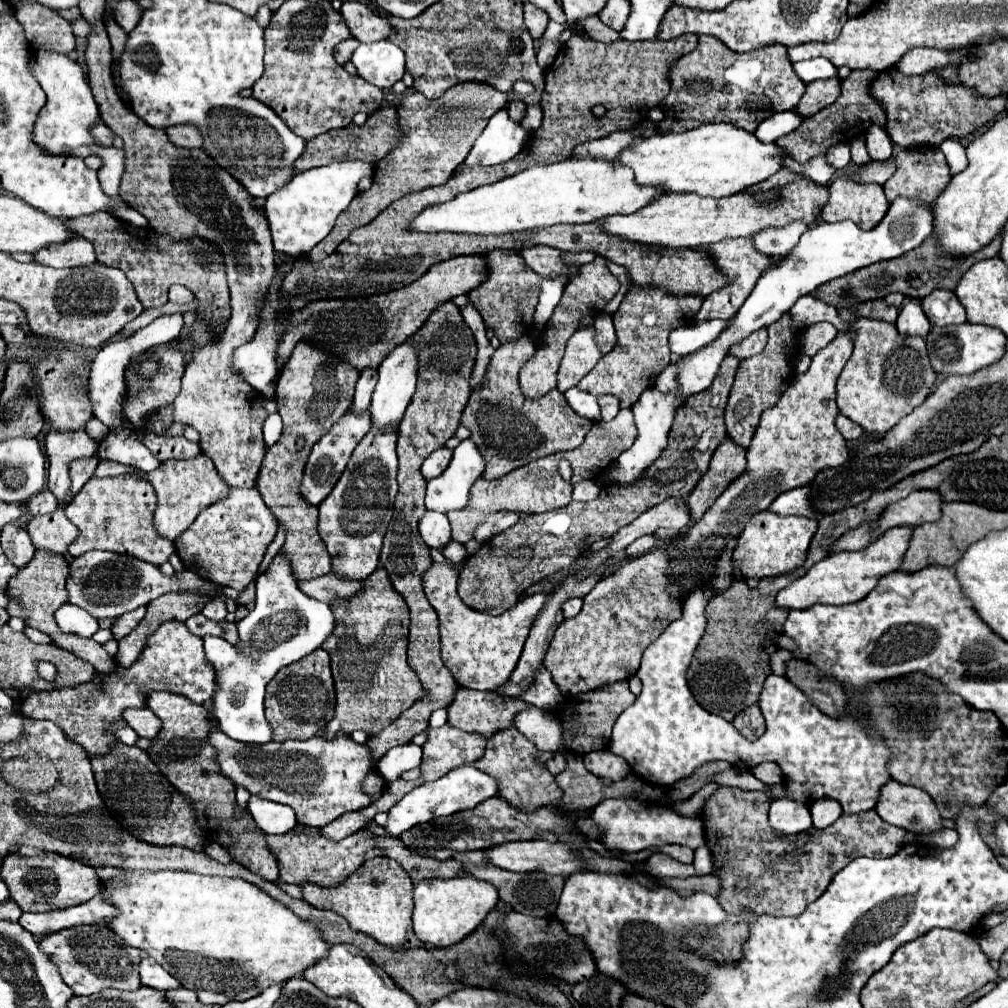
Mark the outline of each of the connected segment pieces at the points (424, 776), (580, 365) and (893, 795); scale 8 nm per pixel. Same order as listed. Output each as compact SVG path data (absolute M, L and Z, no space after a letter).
M441 726L427 730L427 744L423 744L421 782L439 780L451 768L473 764L485 752L485 738L467 734L455 726Z
M593 326L577 330L567 344L565 356L561 360L557 390L567 392L569 388L577 386L583 376L587 376L593 366L601 360L601 352L593 340Z
M889 780L879 790L875 810L885 822L909 832L933 834L943 828L943 818L933 798L925 790L895 780Z

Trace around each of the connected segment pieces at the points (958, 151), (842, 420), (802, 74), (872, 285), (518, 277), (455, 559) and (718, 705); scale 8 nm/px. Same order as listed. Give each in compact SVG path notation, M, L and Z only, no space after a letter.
M955 140L955 152L953 150L943 150L945 160L951 168L951 176L959 174L963 168L967 168L967 156L965 156L965 148Z
M841 414L837 416L837 428L839 428L839 432L843 434L845 440L857 440L857 438L863 434L863 428L859 428L859 424L847 420L847 418L841 416Z
M813 58L807 62L795 62L793 68L805 84L819 80L819 78L823 78L823 80L825 78L837 78L837 68L827 58Z
M1001 234L987 244L987 248L981 248L979 252L973 252L971 256L963 256L963 260L947 260L947 256L943 256L943 260L935 258L935 244L931 244L931 240L927 238L919 248L895 258L895 260L887 260L887 262L879 262L867 268L861 268L857 272L851 272L851 276L843 276L839 280L831 280L819 288L815 288L815 292L811 292L811 296L835 306L837 310L843 306L851 306L855 302L867 302L867 300L875 300L875 298L883 298L891 292L901 292L903 296L909 298L917 298L923 300L925 296L929 296L933 290L937 288L945 288L945 290L955 290L959 284L959 278L967 272L967 268L983 258L991 258L997 256L1001 248Z
M493 250L487 254L487 280L467 296L475 304L485 326L493 328L499 342L505 344L535 328L533 312L539 298L539 274L527 268L519 250Z
M449 542L447 548L443 548L443 556L453 562L453 564L463 564L467 560L467 550L463 544L457 544L457 542Z
M781 576L759 580L757 588L749 588L739 580L707 604L707 628L687 668L687 684L707 712L729 722L759 700L763 680L771 674L769 656L779 648L775 638L783 634L783 624L789 616L789 608L775 604L775 596L783 588L777 586L777 578Z

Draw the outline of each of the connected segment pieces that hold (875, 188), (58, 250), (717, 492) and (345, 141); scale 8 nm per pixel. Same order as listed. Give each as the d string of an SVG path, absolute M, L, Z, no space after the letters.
M833 182L829 186L829 204L823 208L825 222L853 220L863 230L875 228L887 214L889 202L879 184Z
M75 236L75 240L67 240L67 244L55 244L55 248L43 248L43 252L37 252L33 256L33 262L51 268L87 266L95 262L95 250L87 238Z
M731 438L723 440L711 458L707 474L687 496L687 508L693 522L703 516L703 512L707 512L707 508L725 492L725 488L745 472L745 466L745 450L739 448Z
M395 108L377 110L367 118L367 122L363 126L349 124L343 130L331 130L327 134L321 134L321 136L305 142L303 156L299 156L299 160L295 162L295 174L305 172L309 168L325 166L325 164L331 164L337 160L363 160L363 162L375 164L377 160L387 156L387 152L399 142L399 138L401 138L401 128L397 124Z

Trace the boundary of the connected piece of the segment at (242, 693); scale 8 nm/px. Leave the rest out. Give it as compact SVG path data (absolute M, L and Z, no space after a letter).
M279 550L269 568L257 576L255 590L255 608L237 622L239 644L235 646L217 636L207 636L203 642L205 660L215 670L217 678L217 692L213 694L211 712L219 730L241 742L265 744L271 740L271 726L263 714L265 686L283 666L289 666L317 650L323 640L331 636L335 618L325 602L309 598L299 590L289 558L283 550Z

